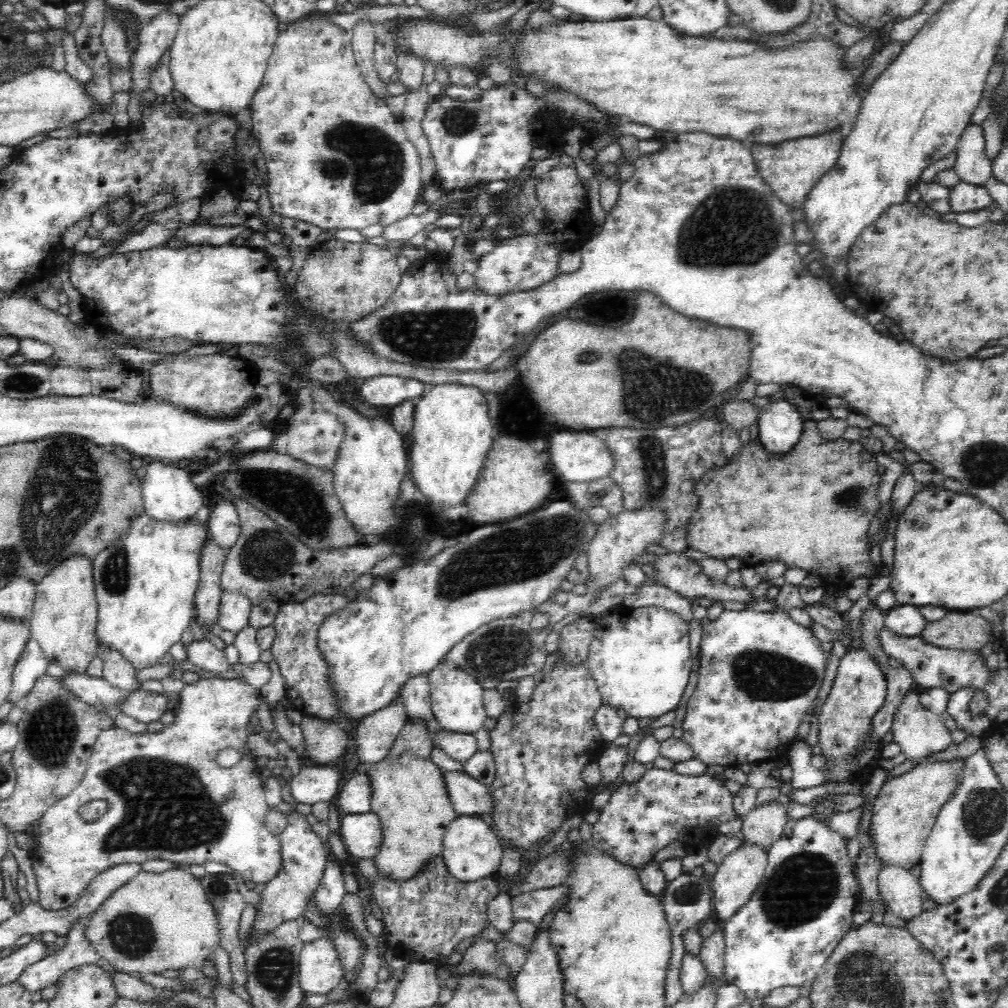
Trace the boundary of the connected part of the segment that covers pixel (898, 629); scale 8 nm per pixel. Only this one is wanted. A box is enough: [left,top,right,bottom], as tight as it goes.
[883,604,927,637]

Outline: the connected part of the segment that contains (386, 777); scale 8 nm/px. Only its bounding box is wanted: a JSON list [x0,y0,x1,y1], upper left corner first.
[364,722,457,879]

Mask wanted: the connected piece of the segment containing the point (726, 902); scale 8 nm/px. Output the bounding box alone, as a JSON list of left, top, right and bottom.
[710,844,767,923]

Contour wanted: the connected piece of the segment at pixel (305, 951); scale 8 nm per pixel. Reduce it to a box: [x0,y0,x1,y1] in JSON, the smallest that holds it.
[298,935,342,994]

